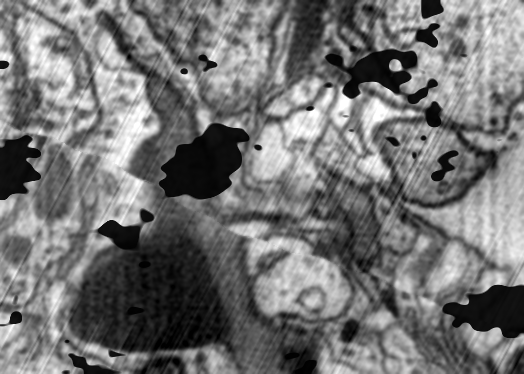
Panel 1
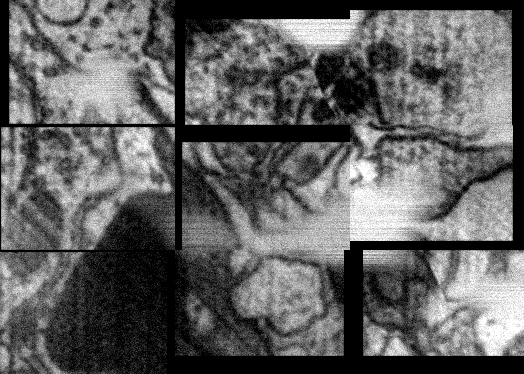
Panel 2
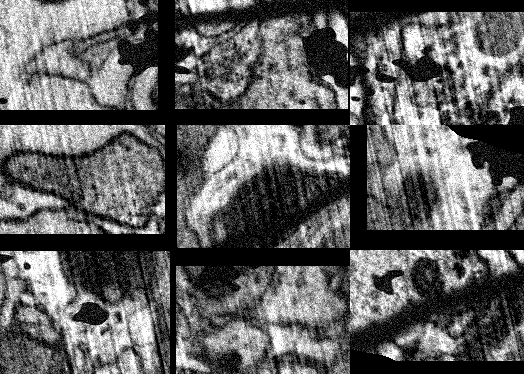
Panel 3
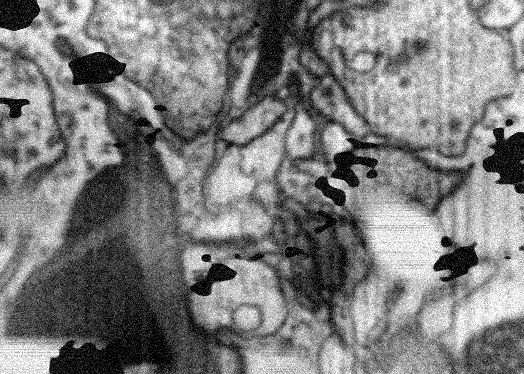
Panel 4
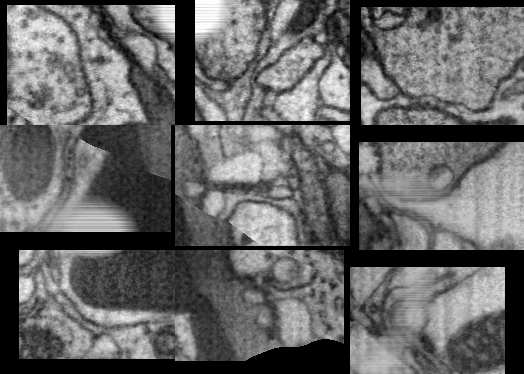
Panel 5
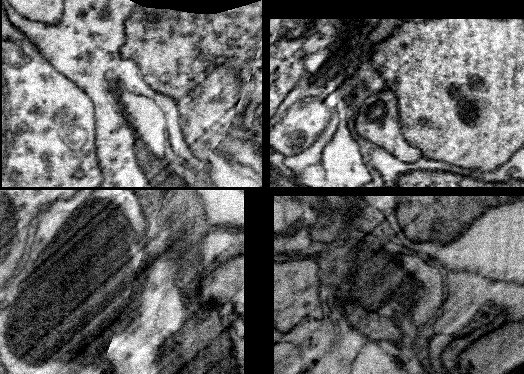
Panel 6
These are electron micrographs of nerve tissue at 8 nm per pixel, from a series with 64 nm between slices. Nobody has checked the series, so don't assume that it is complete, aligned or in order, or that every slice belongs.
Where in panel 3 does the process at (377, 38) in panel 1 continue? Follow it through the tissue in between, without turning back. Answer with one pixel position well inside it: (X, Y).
(413, 296)

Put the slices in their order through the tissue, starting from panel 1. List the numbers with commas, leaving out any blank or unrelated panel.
1, 4, 5, 2, 6, 3

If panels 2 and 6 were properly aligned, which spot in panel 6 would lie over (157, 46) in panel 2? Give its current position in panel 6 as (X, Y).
(130, 47)

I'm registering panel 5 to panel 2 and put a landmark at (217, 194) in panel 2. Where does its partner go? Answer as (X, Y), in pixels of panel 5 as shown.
(199, 105)

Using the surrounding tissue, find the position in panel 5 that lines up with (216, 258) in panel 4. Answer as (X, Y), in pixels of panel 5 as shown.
(232, 205)

